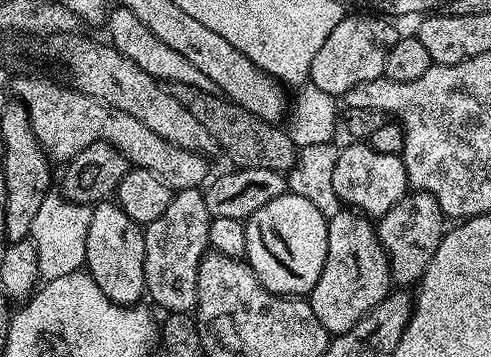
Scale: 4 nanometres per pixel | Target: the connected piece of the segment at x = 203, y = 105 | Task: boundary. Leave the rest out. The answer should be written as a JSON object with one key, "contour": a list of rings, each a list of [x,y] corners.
{"contour":[[[171,83],[172,95],[191,112],[198,124],[210,132],[216,142],[219,153],[225,154],[232,161],[233,167],[245,170],[246,168],[266,168],[270,172],[284,174],[296,163],[298,147],[292,142],[287,129],[279,125],[264,122],[258,116],[243,110],[238,104],[228,101],[227,98],[216,92],[209,92],[202,88],[194,88],[194,84]]]}

